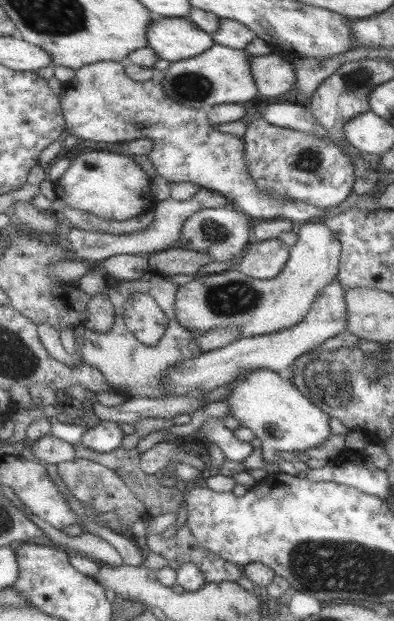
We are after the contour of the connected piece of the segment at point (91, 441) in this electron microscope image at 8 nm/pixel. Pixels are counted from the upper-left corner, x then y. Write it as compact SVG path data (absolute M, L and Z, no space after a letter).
M105 420L88 430L82 441L92 449L110 453L122 448L124 439L126 439L124 427L119 422Z

